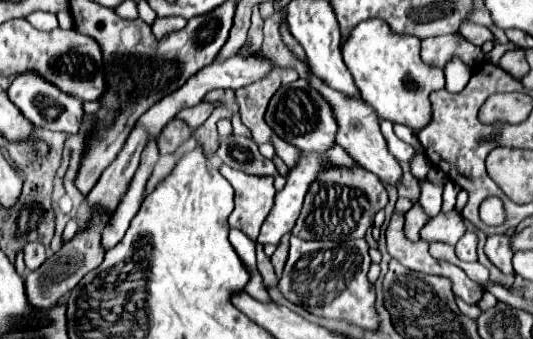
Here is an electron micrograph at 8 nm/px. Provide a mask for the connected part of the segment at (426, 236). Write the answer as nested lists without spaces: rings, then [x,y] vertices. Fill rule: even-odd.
[[[453,210],[447,214],[439,214],[437,218],[431,218],[421,228],[421,238],[429,244],[433,242],[445,242],[445,244],[457,244],[457,240],[465,234],[465,222],[463,218]]]

